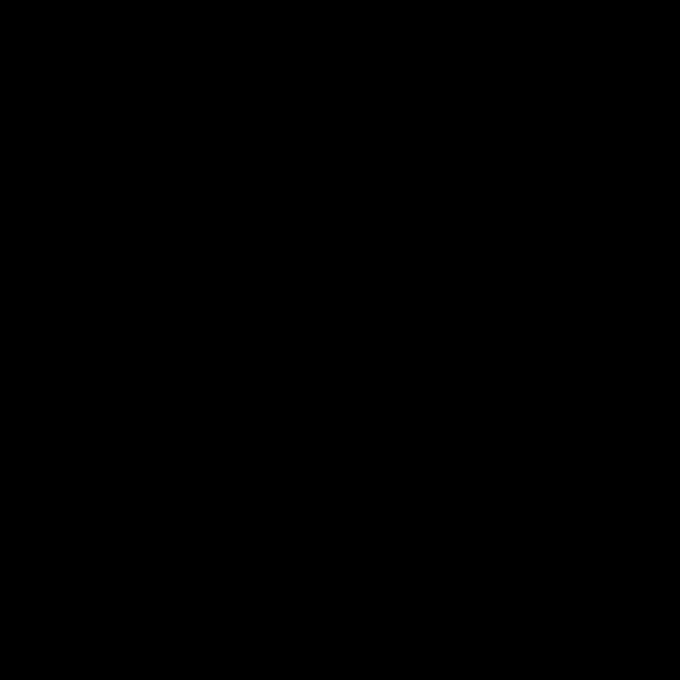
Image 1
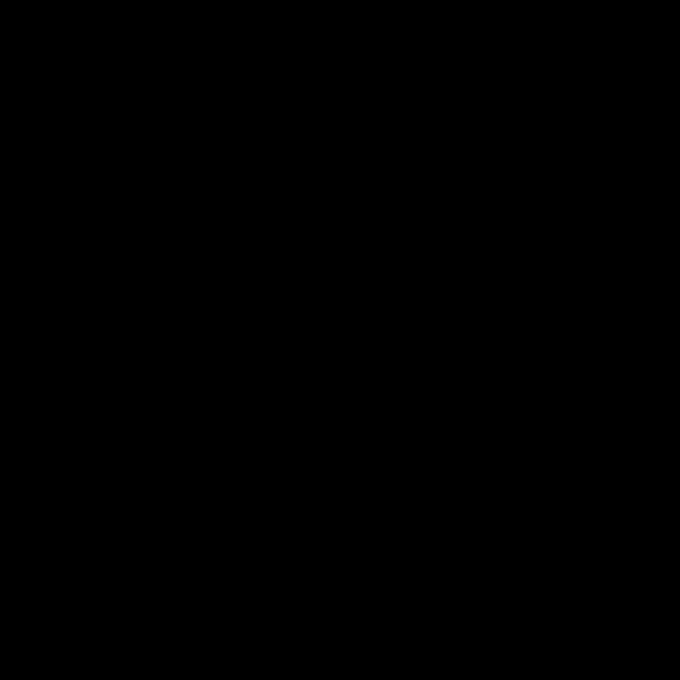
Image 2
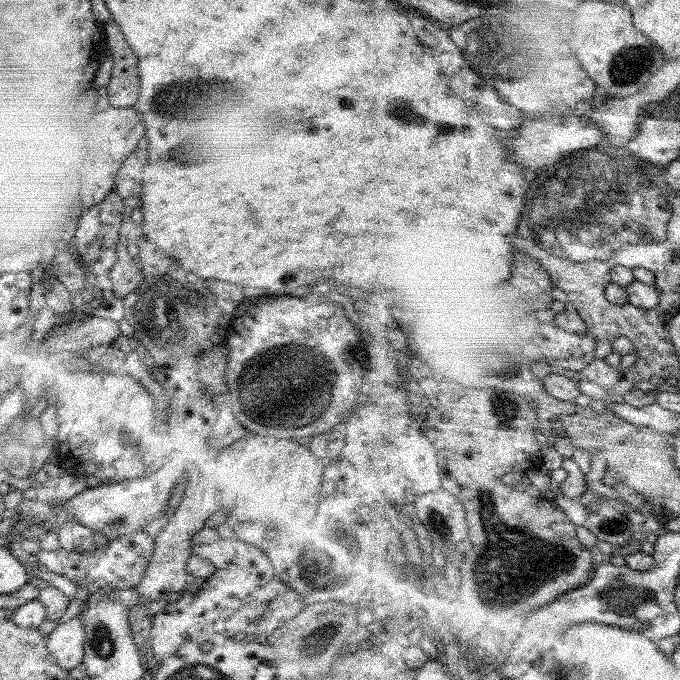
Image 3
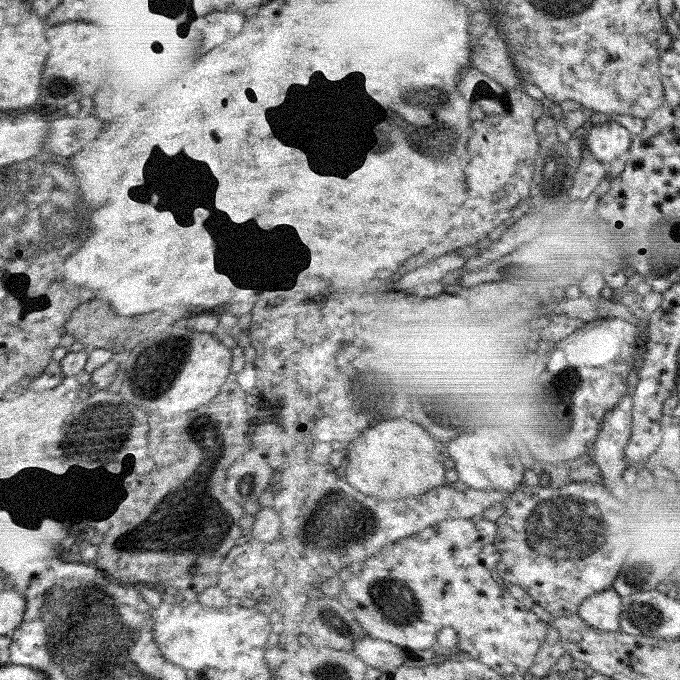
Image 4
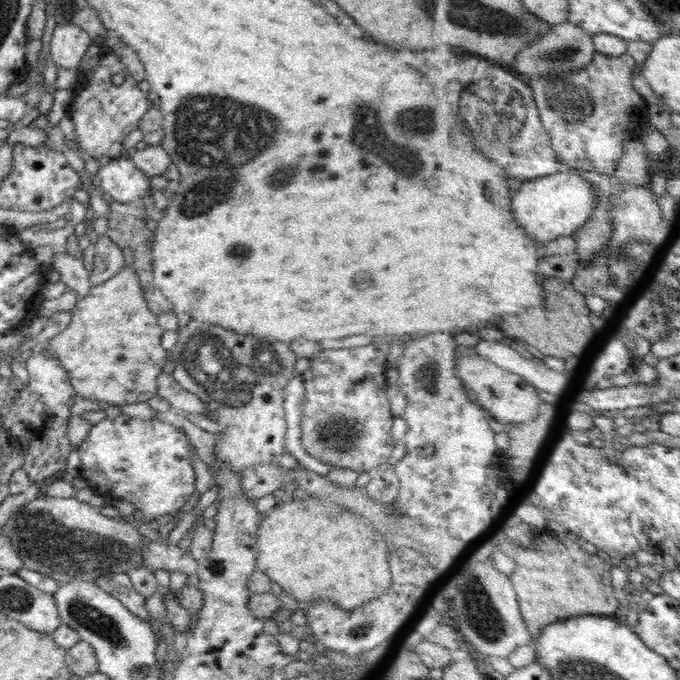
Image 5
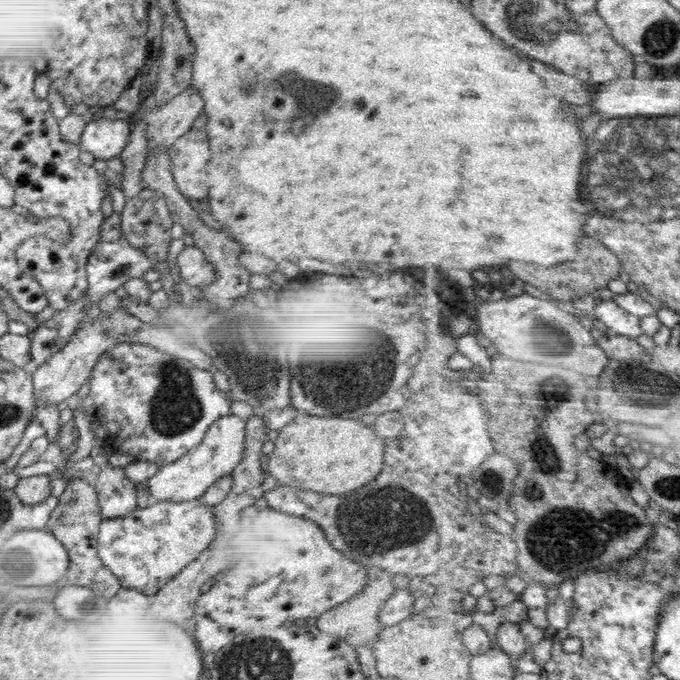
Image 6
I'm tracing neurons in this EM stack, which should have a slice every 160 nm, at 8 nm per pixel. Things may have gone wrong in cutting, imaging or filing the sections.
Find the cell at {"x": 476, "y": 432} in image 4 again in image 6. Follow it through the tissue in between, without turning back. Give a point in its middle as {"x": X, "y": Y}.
{"x": 188, "y": 479}

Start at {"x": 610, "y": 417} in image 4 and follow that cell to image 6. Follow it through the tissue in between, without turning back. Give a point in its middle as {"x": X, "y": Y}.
{"x": 117, "y": 496}

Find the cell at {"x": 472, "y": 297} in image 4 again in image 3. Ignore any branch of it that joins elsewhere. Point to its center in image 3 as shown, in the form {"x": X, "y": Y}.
{"x": 127, "y": 276}

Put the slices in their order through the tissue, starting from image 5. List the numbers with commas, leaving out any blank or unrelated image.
5, 3, 6, 4

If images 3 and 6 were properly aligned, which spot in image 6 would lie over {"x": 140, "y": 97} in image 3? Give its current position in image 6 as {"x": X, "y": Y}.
{"x": 180, "y": 86}

